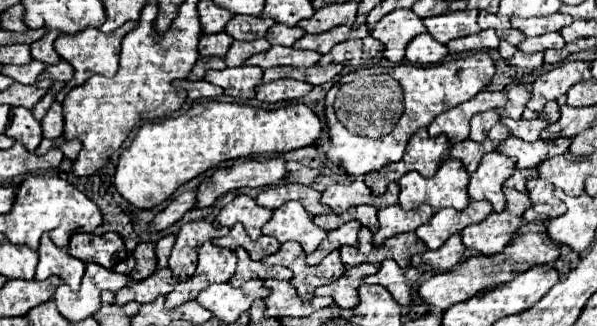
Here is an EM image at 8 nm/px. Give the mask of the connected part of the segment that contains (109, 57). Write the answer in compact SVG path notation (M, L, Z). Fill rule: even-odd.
M125 22L119 30L115 30L115 32L111 32L111 34L103 34L103 32L99 32L97 28L83 30L83 32L79 32L79 34L75 34L75 36L71 36L71 34L61 34L61 36L53 42L53 46L55 46L57 54L59 54L65 62L69 62L69 64L73 66L75 76L73 76L73 80L71 80L71 82L67 82L67 84L65 84L65 88L57 94L57 100L59 100L59 102L63 102L65 94L67 94L71 88L75 88L75 86L83 84L85 80L89 80L89 78L91 78L91 76L95 76L95 74L103 74L103 76L111 78L111 76L117 72L121 40L123 40L123 36L125 36L127 32L131 32L133 28L137 28L137 22ZM95 56L101 56L101 62L99 62L99 58L95 58Z

